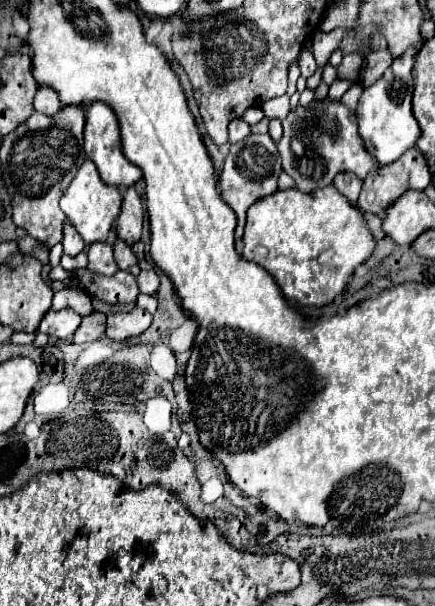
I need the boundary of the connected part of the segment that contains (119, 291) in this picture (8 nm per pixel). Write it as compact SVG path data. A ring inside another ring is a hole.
M58 264L48 272L48 278L64 282L66 286L70 286L72 280L78 280L78 290L108 304L132 304L140 294L136 278L130 276L130 272L122 270L118 270L114 276L108 278L90 272L90 268L78 268L74 270L74 274L70 274Z

